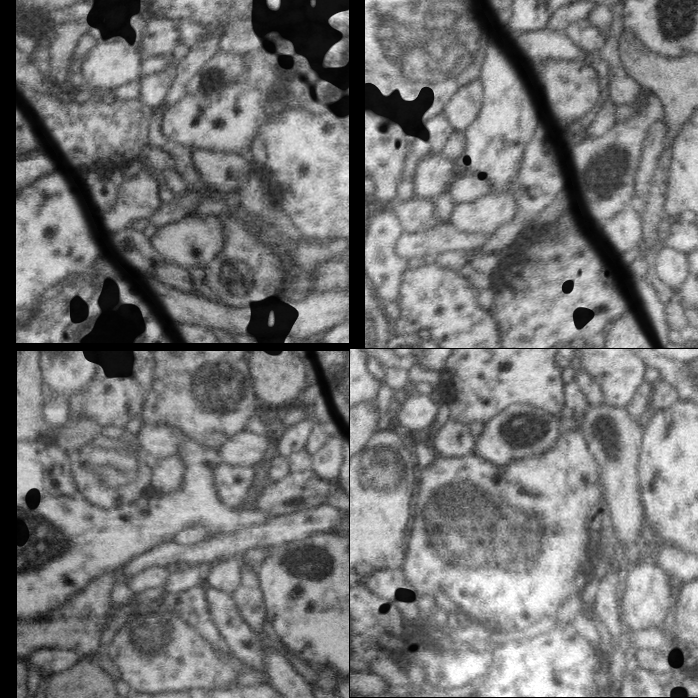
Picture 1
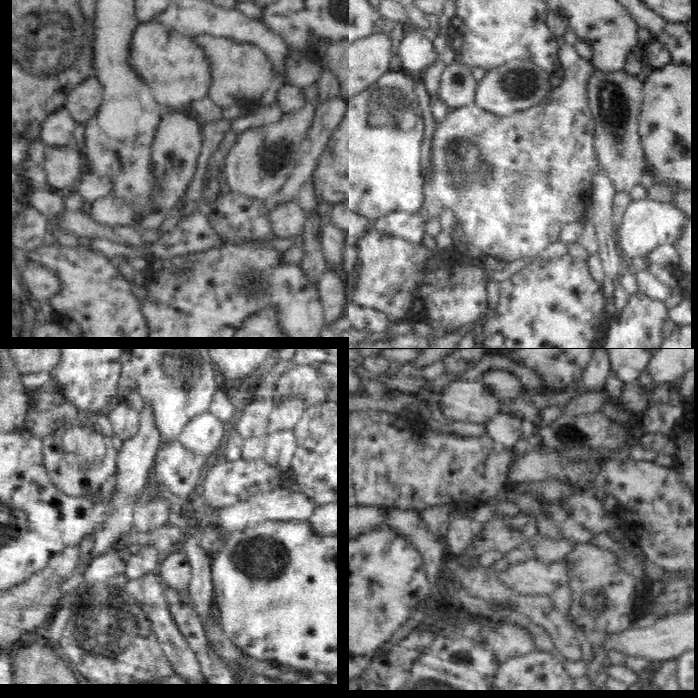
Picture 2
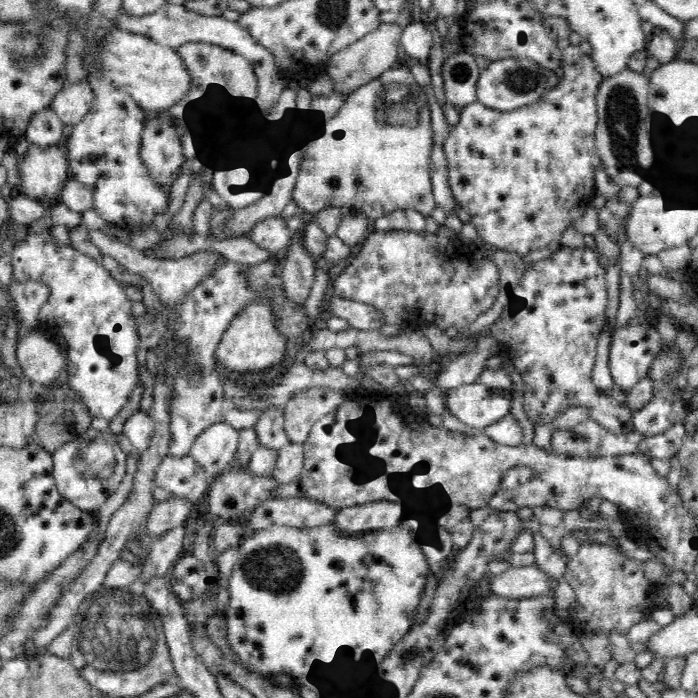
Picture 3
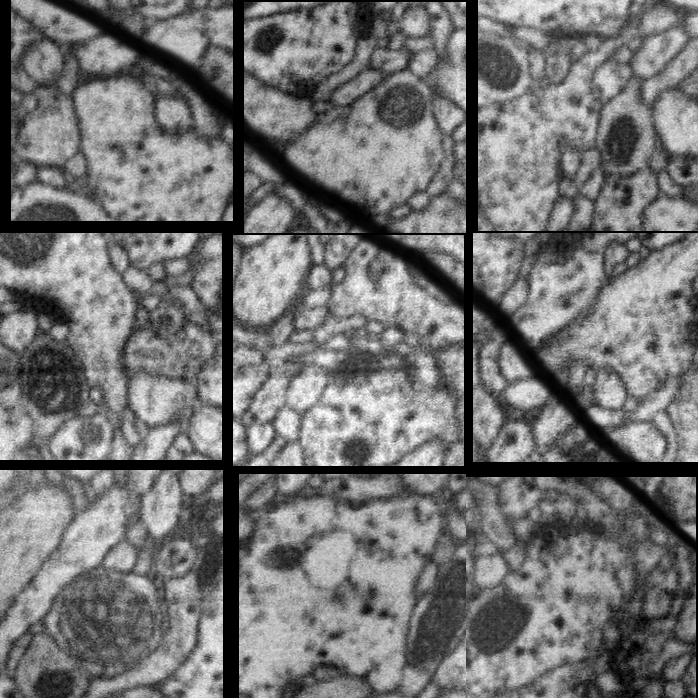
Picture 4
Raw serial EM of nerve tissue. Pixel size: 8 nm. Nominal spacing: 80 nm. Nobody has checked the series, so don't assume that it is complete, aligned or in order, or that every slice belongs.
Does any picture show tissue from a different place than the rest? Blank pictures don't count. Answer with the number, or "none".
none

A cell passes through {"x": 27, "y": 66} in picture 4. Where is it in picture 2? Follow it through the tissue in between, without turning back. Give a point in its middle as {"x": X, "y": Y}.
{"x": 58, "y": 131}

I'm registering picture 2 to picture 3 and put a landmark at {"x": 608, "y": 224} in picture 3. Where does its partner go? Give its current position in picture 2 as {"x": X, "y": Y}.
{"x": 601, "y": 223}

